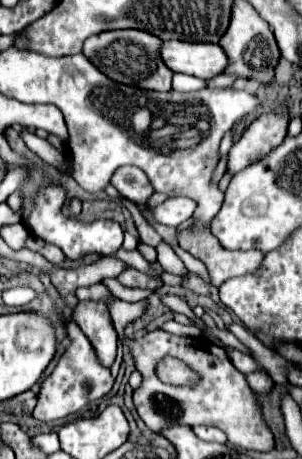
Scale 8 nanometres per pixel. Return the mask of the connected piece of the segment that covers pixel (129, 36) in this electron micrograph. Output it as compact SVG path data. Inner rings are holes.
M113 30L113 32L103 32L99 36L91 36L91 40L85 42L83 54L97 68L101 68L101 72L105 72L111 80L117 80L117 82L129 84L129 86L137 86L143 90L169 92L173 72L169 72L169 68L165 68L165 64L161 64L159 46L161 46L161 40L149 32Z

